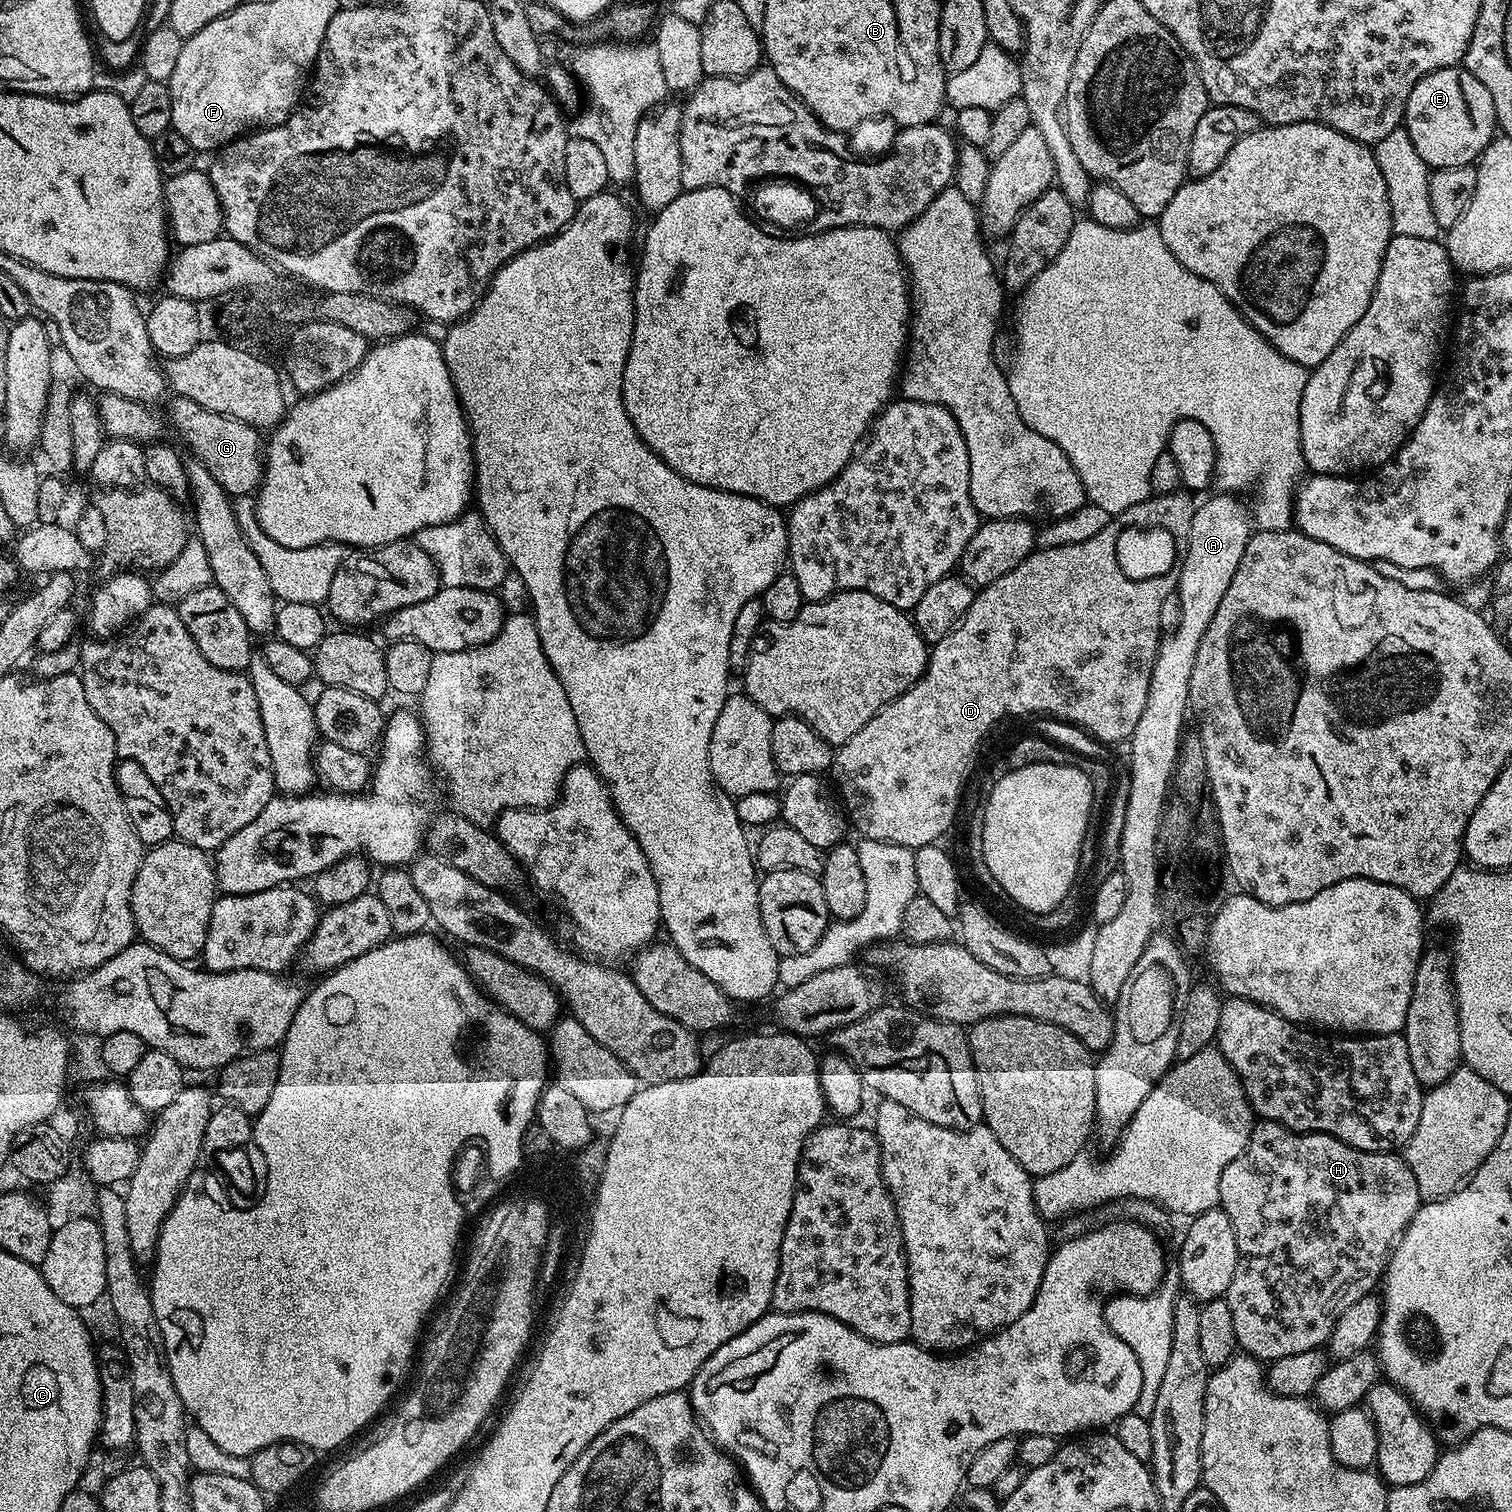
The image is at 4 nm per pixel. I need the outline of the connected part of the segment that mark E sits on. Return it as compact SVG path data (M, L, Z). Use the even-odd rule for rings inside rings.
M1463 66L1434 70L1410 90L1402 127L1429 169L1475 165L1498 132L1494 98Z

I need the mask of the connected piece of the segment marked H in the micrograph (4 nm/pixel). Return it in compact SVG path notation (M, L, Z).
M1257 1119L1252 1126L1246 1150L1222 1170L1222 1182L1218 1182L1218 1205L1232 1219L1234 1234L1238 1242L1240 1257L1234 1270L1234 1282L1230 1282L1226 1299L1230 1306L1230 1314L1234 1317L1234 1334L1241 1353L1255 1357L1261 1362L1271 1362L1278 1358L1290 1358L1290 1354L1302 1354L1302 1350L1323 1349L1332 1337L1338 1318L1354 1306L1364 1296L1373 1291L1372 1287L1381 1283L1384 1270L1400 1236L1410 1226L1414 1214L1420 1208L1422 1197L1418 1190L1418 1182L1414 1182L1414 1174L1410 1170L1407 1159L1396 1152L1367 1152L1358 1150L1330 1134L1321 1132L1291 1132L1278 1122Z

